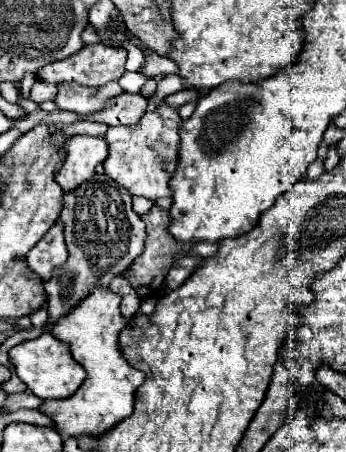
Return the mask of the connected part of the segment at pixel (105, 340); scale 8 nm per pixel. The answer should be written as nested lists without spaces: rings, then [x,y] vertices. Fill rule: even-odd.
[[[98,285],[70,313],[46,325],[58,341],[68,343],[72,357],[88,373],[86,381],[74,395],[66,399],[44,401],[40,405],[40,409],[50,415],[56,427],[66,435],[98,435],[132,413],[134,393],[144,381],[144,373],[128,365],[118,339],[120,333],[132,325],[132,319],[124,319],[124,315],[120,313],[120,295],[112,293],[108,287]]]

